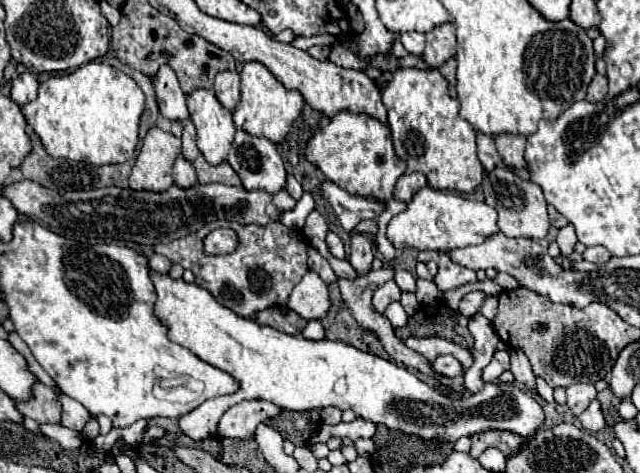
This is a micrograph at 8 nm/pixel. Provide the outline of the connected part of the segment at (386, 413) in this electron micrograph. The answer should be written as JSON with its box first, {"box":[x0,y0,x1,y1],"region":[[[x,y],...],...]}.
{"box":[150,271,544,443],"region":[[[154,271],[150,275],[152,275],[152,283],[156,287],[156,293],[158,293],[154,313],[168,327],[168,337],[174,343],[190,349],[202,361],[230,373],[240,383],[240,389],[236,393],[232,393],[228,397],[216,397],[216,399],[212,399],[212,403],[204,403],[198,409],[194,409],[192,413],[182,415],[178,419],[178,427],[182,429],[182,433],[194,441],[214,437],[222,413],[228,407],[232,407],[240,401],[246,401],[246,399],[264,399],[264,401],[278,405],[280,409],[288,409],[288,411],[324,409],[324,407],[334,405],[342,411],[352,409],[358,417],[372,421],[376,425],[382,423],[388,429],[398,429],[408,435],[420,435],[422,439],[440,439],[440,441],[450,441],[450,443],[454,443],[456,439],[460,439],[464,435],[472,437],[474,433],[482,433],[488,429],[504,429],[504,431],[518,433],[522,437],[532,437],[544,421],[544,413],[542,413],[542,407],[538,405],[538,401],[532,397],[532,393],[528,393],[524,387],[518,387],[516,383],[488,383],[488,385],[484,385],[484,389],[480,393],[468,393],[462,399],[450,399],[450,397],[442,395],[440,391],[428,387],[424,381],[416,379],[414,373],[410,373],[406,367],[400,367],[392,361],[384,361],[382,357],[364,353],[342,341],[328,341],[328,339],[308,341],[302,335],[288,335],[288,333],[276,331],[272,327],[258,325],[252,319],[240,319],[238,315],[228,311],[228,307],[220,305],[208,291],[204,291],[202,287],[196,287],[194,283],[190,285],[184,279],[174,281],[168,275],[158,275]]]}

